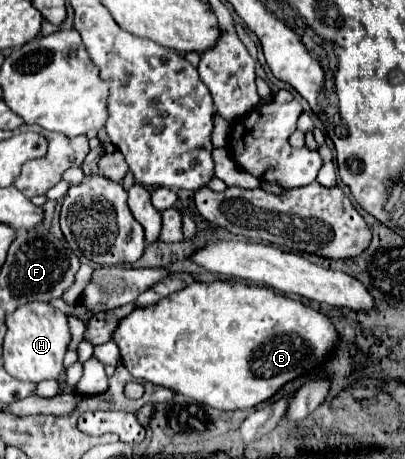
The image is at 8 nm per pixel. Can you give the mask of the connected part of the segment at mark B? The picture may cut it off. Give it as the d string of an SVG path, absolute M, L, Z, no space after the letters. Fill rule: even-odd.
M194 280L154 306L136 306L118 322L110 340L118 344L122 364L134 378L166 386L172 392L218 410L236 410L252 408L272 398L286 382L324 366L324 360L338 340L334 338L332 326L328 316L266 286L236 280Z

